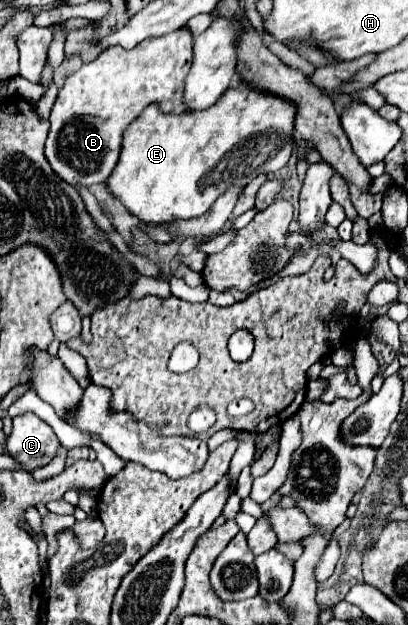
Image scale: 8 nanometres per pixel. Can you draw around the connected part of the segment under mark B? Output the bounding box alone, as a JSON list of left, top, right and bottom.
[45,29,193,187]

